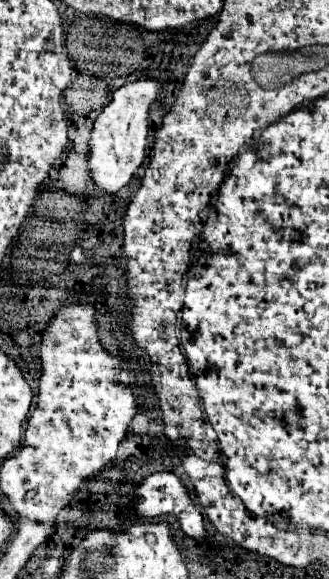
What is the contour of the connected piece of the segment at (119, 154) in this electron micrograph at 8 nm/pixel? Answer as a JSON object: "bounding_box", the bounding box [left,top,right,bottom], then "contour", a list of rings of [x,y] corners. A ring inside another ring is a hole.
{"bounding_box":[90,78,164,194],"contour":[[[140,78],[124,84],[112,96],[112,102],[94,120],[90,138],[90,172],[102,192],[114,194],[130,182],[136,168],[144,160],[148,138],[148,114],[158,98],[164,94],[164,84],[156,78]]]}

